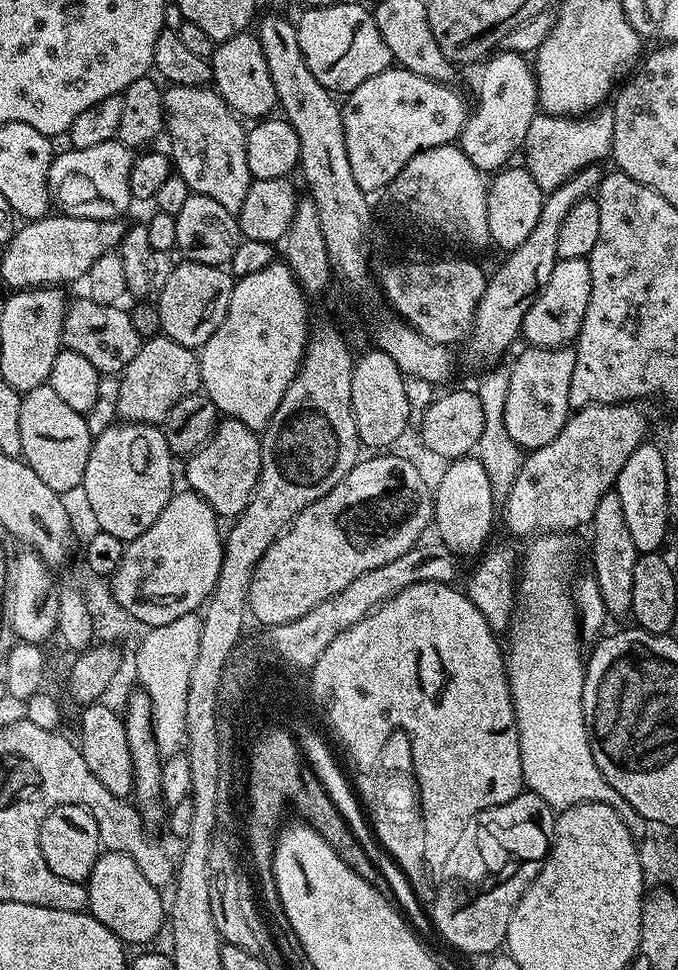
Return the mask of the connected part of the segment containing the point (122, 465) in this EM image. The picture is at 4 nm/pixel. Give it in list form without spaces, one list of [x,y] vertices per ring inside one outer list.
[[[115,422],[94,437],[82,493],[96,519],[95,527],[125,542],[150,530],[174,491],[172,463],[174,457],[163,427],[155,424]]]

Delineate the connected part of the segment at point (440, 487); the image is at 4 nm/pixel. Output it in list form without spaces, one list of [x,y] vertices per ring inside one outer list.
[[[469,454],[463,456],[460,460],[453,460],[451,463],[447,465],[448,468],[444,473],[440,476],[440,481],[437,484],[434,484],[434,503],[432,506],[432,514],[434,517],[434,532],[436,528],[436,532],[438,535],[439,543],[444,544],[451,552],[455,552],[457,557],[464,558],[464,556],[472,556],[471,558],[476,558],[481,555],[485,551],[486,544],[484,542],[487,540],[488,535],[492,532],[492,504],[494,505],[494,497],[492,495],[492,491],[490,490],[490,482],[489,479],[486,478],[486,470],[482,470],[482,462],[477,460],[475,455]]]

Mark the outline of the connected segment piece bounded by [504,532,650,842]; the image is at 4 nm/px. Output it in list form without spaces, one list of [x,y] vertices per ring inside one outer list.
[[[558,532],[537,535],[535,539],[531,541],[533,544],[525,550],[524,556],[522,552],[522,563],[518,568],[518,595],[516,598],[515,611],[512,614],[512,625],[506,633],[508,644],[506,640],[504,671],[508,674],[508,690],[512,695],[512,705],[514,706],[514,714],[516,715],[518,746],[520,747],[520,757],[522,758],[522,774],[524,775],[527,791],[538,794],[538,798],[542,798],[542,802],[549,804],[553,810],[563,810],[575,804],[589,804],[590,802],[598,802],[599,804],[610,806],[616,811],[618,818],[622,818],[622,822],[626,822],[626,830],[630,830],[630,834],[633,838],[640,842],[649,835],[650,825],[648,821],[642,818],[642,814],[638,814],[638,810],[634,810],[634,806],[630,806],[630,802],[626,802],[626,798],[622,798],[622,794],[618,794],[618,790],[614,790],[614,786],[610,786],[610,782],[606,782],[606,778],[602,778],[602,770],[598,770],[598,766],[594,762],[594,754],[590,750],[588,731],[586,730],[586,718],[582,710],[582,686],[584,685],[586,660],[582,652],[580,656],[582,633],[578,613],[576,611],[576,602],[573,593],[570,591],[570,580],[568,584],[568,571],[572,568],[572,538],[571,535]]]

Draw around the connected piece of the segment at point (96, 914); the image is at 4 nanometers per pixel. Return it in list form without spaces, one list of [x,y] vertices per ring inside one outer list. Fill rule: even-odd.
[[[107,850],[101,851],[98,862],[94,862],[94,870],[88,876],[86,881],[88,890],[88,906],[87,911],[94,918],[98,918],[98,922],[102,922],[102,926],[106,926],[106,930],[110,930],[117,938],[124,941],[125,945],[144,944],[140,946],[148,946],[152,939],[160,932],[160,927],[166,924],[166,900],[162,897],[161,889],[150,886],[149,880],[142,874],[142,870],[138,870],[138,862],[134,862],[134,858],[130,858],[126,854],[118,854]]]

